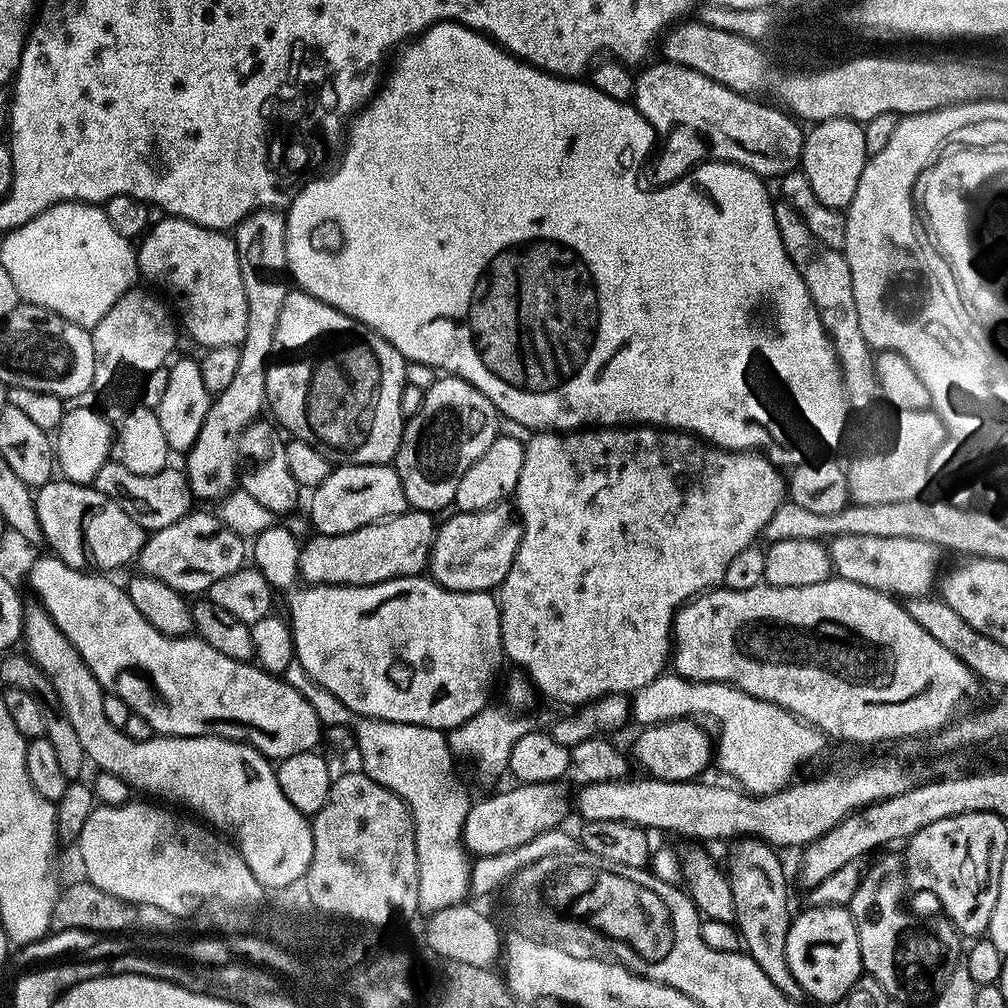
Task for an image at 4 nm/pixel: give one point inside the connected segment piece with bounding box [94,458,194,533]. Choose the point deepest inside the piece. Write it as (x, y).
(154, 500)

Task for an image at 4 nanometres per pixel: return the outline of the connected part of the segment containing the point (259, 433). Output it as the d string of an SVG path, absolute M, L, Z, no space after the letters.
M257 418L241 436L240 453L242 467L238 472L239 487L250 498L255 498L261 506L266 506L273 514L288 512L300 500L302 489L290 474L286 459L286 440L281 429L271 419Z

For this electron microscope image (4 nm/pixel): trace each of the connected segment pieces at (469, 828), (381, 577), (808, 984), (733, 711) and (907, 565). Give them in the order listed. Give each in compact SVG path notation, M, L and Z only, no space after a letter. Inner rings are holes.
M563 783L522 784L496 792L485 800L478 799L471 805L463 828L463 845L473 857L502 854L502 850L514 850L538 834L560 828L570 812L570 796L564 793Z
M409 510L390 516L386 520L376 520L362 526L350 534L337 536L313 535L313 540L303 541L298 552L298 572L305 576L308 584L377 584L387 580L396 580L399 576L419 576L428 567L428 555L432 549L432 540L438 527L433 513Z
M827 904L821 908L808 906L805 909L801 916L793 915L792 925L786 934L786 962L790 962L790 974L798 978L798 986L802 986L805 997L813 996L820 1004L835 1006L842 994L846 994L846 990L850 990L850 986L854 986L856 979L862 975L856 923L847 907Z
M661 674L645 688L638 689L630 705L631 715L640 726L677 718L704 718L700 716L716 720L720 737L717 735L714 740L715 763L720 763L721 770L733 776L728 778L753 796L766 796L779 788L787 788L795 777L792 775L807 760L814 759L826 743L822 729L806 723L785 708L754 698L741 688L723 684L720 680L691 681L685 676Z
M842 534L833 536L826 544L832 563L832 571L839 579L858 582L867 588L886 592L896 598L909 596L927 596L937 587L941 575L941 549L930 542L922 542L922 538L880 538L878 534Z

